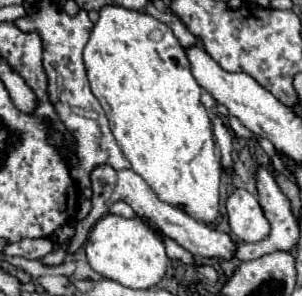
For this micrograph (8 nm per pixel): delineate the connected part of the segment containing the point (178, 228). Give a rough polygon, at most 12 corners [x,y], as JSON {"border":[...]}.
{"border":[[131,169],[91,171],[93,209],[69,253],[109,207],[125,201],[197,257],[231,259],[227,233],[163,203]]}

